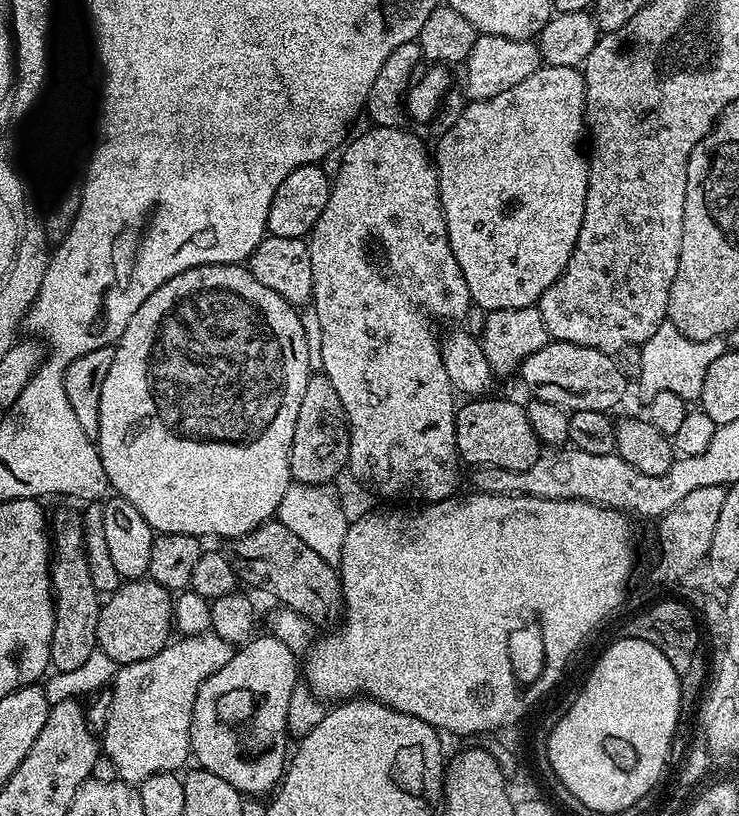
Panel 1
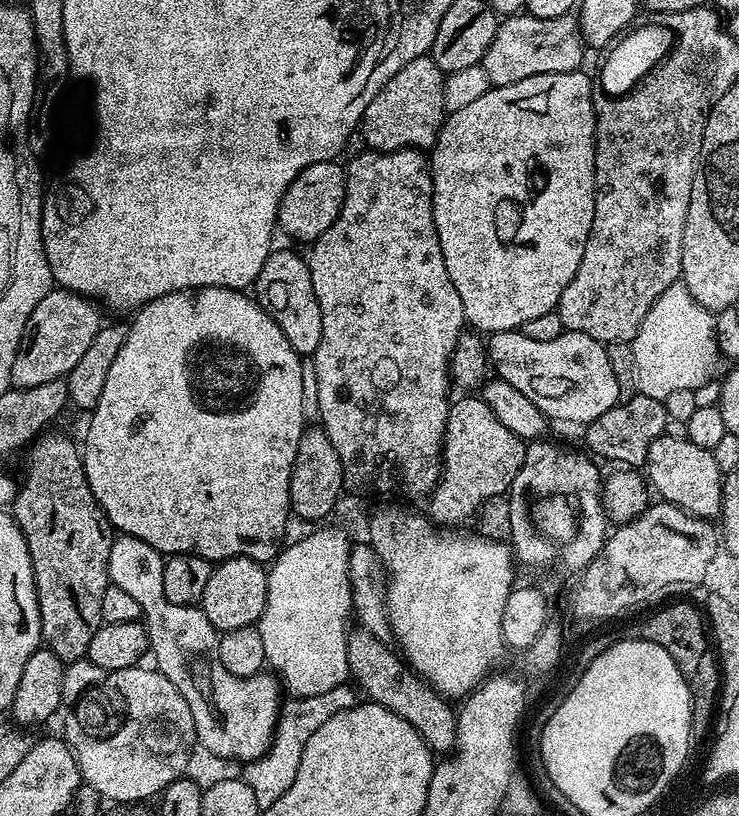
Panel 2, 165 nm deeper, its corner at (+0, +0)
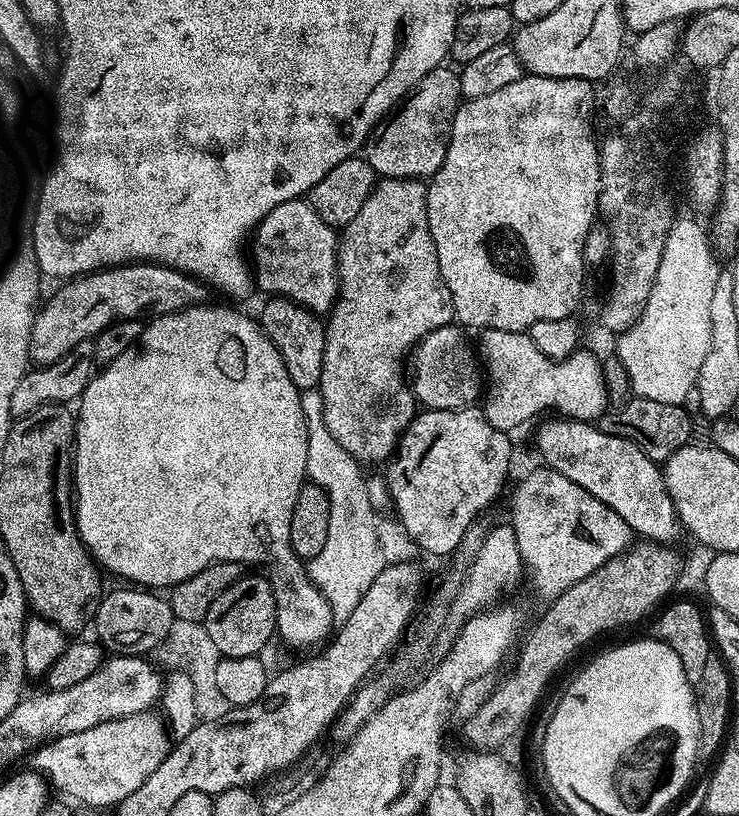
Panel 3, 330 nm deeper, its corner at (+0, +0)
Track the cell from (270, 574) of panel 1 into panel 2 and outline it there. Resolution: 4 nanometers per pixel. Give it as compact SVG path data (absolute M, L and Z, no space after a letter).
M352 630L348 634L348 671L355 685L364 690L368 696L367 699L371 703L382 706L386 710L390 710L394 714L398 714L398 718L402 718L406 722L410 722L410 726L414 726L414 730L427 742L428 747L436 754L448 754L456 747L456 717L457 713L451 708L449 701L440 693L432 689L426 681L420 679L411 667L395 651L391 652L387 648L385 641L376 637L374 634L365 630Z

